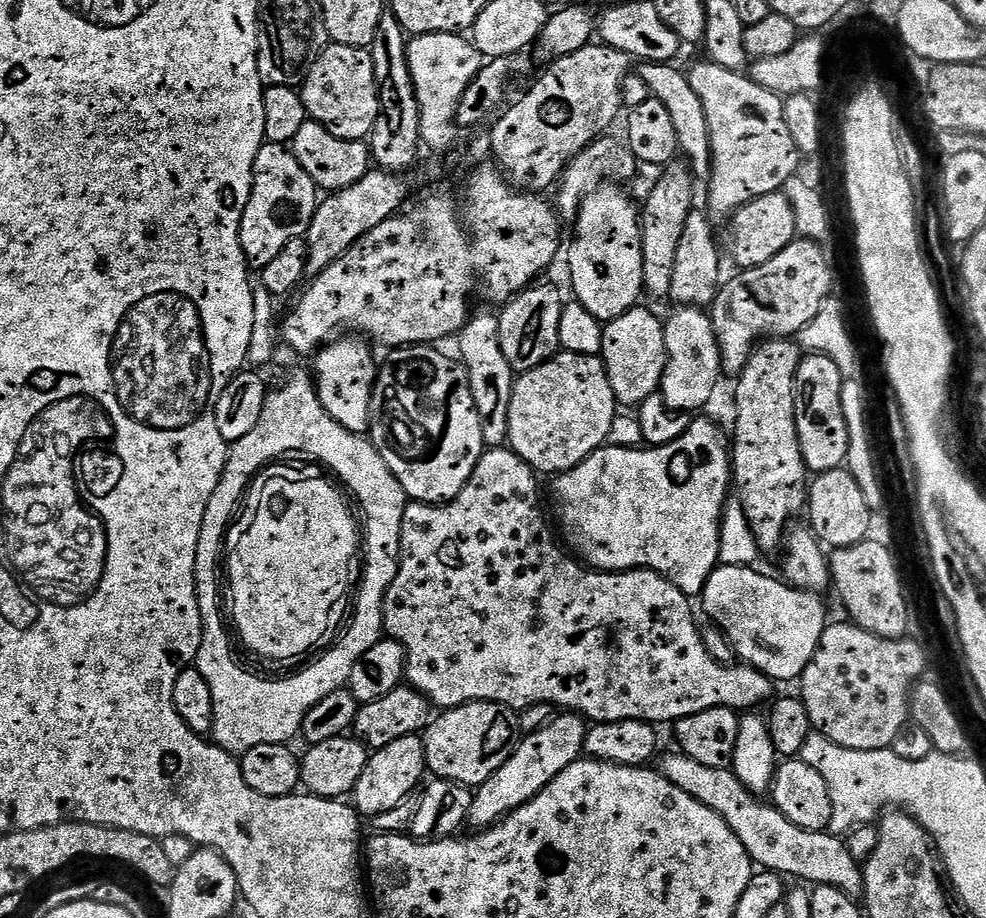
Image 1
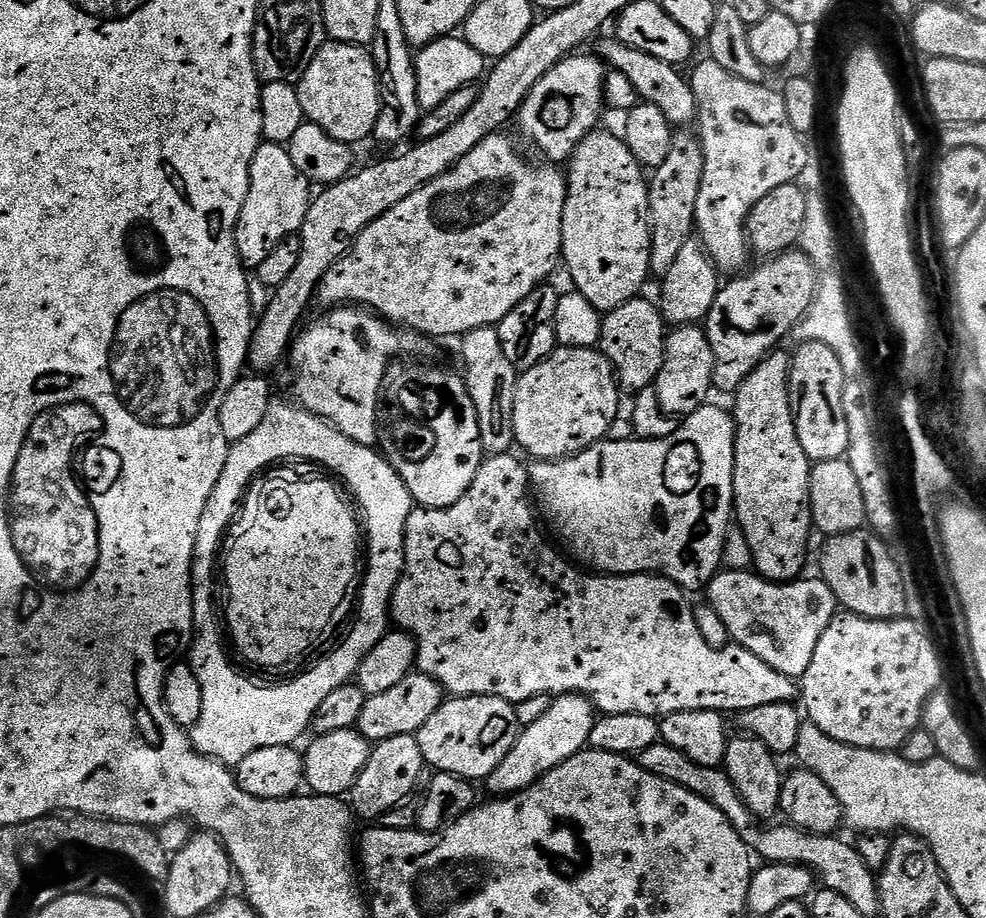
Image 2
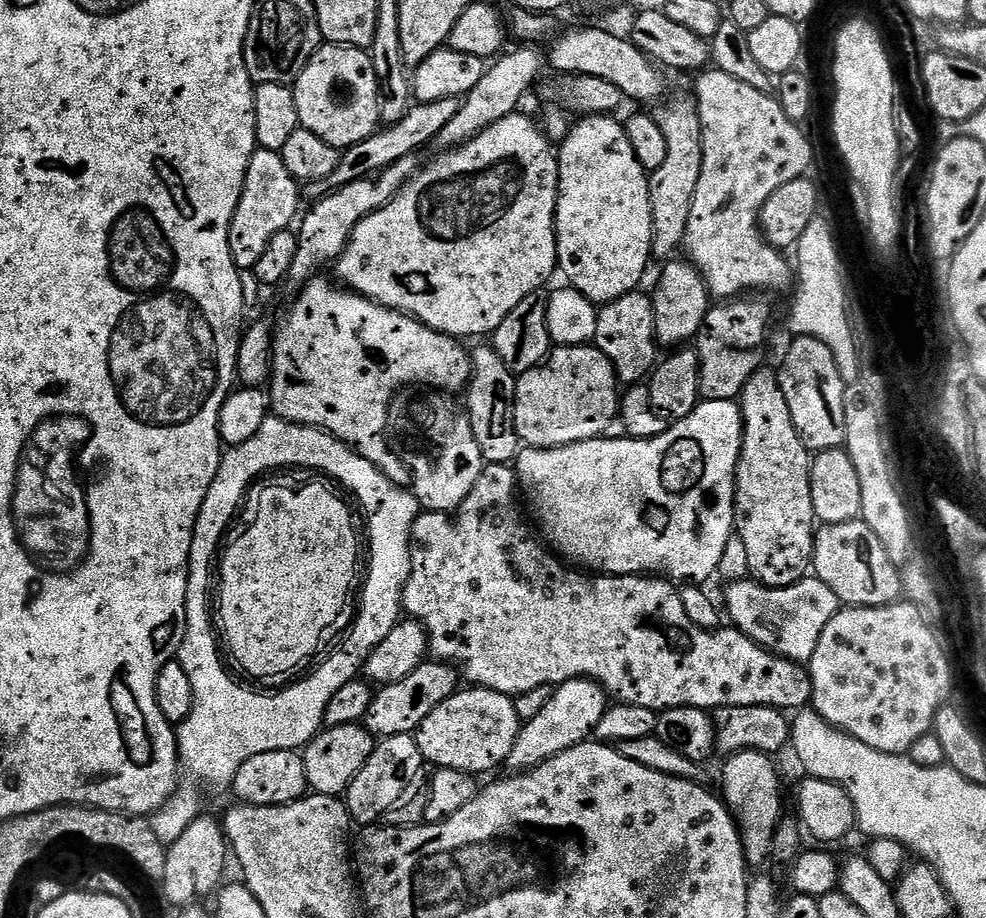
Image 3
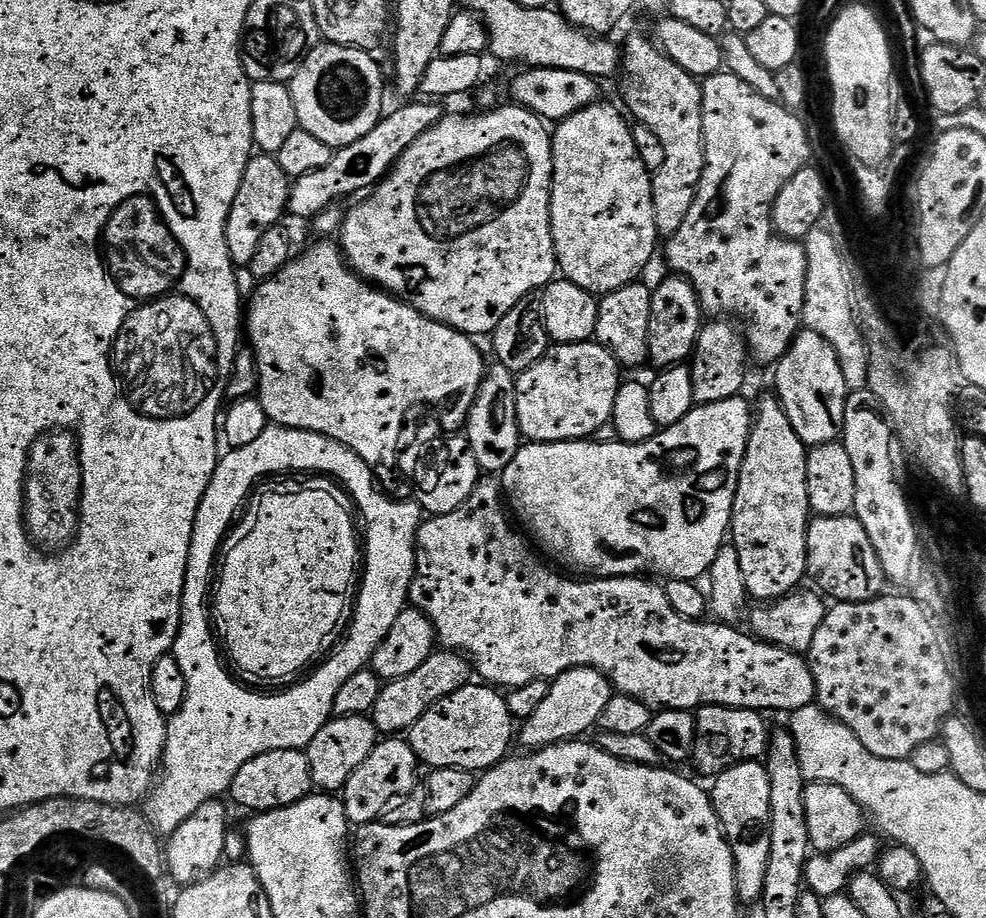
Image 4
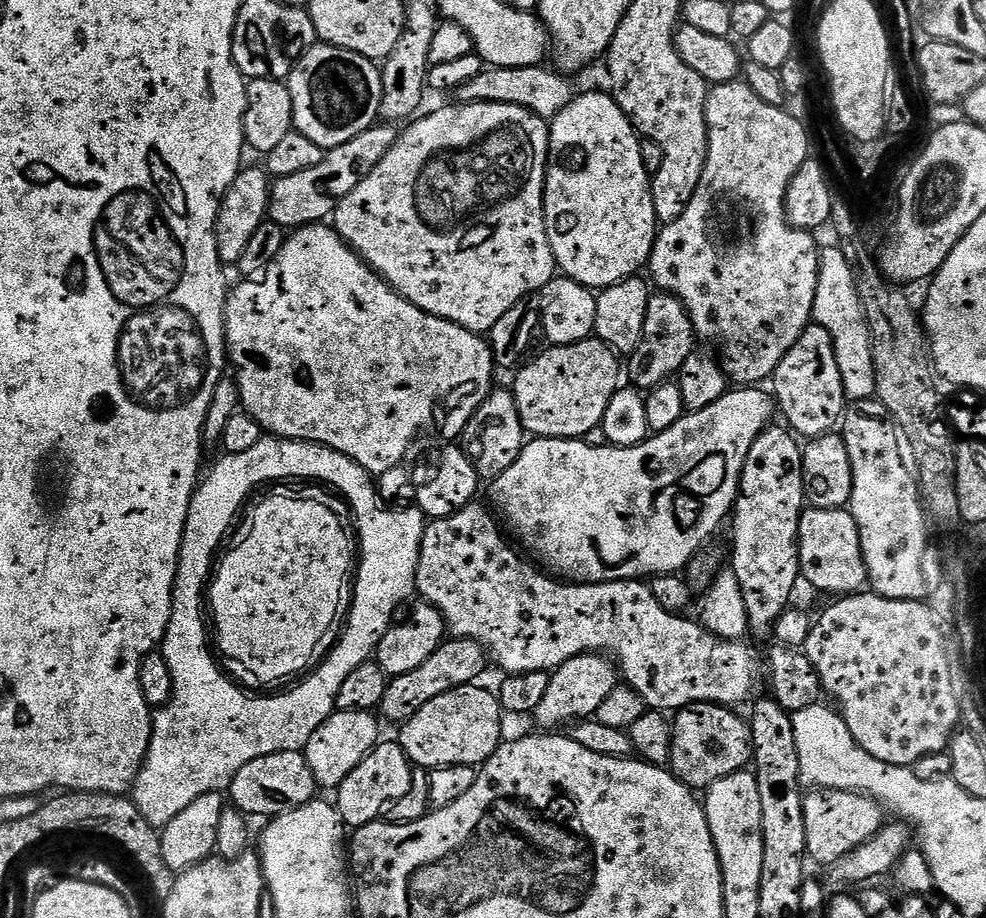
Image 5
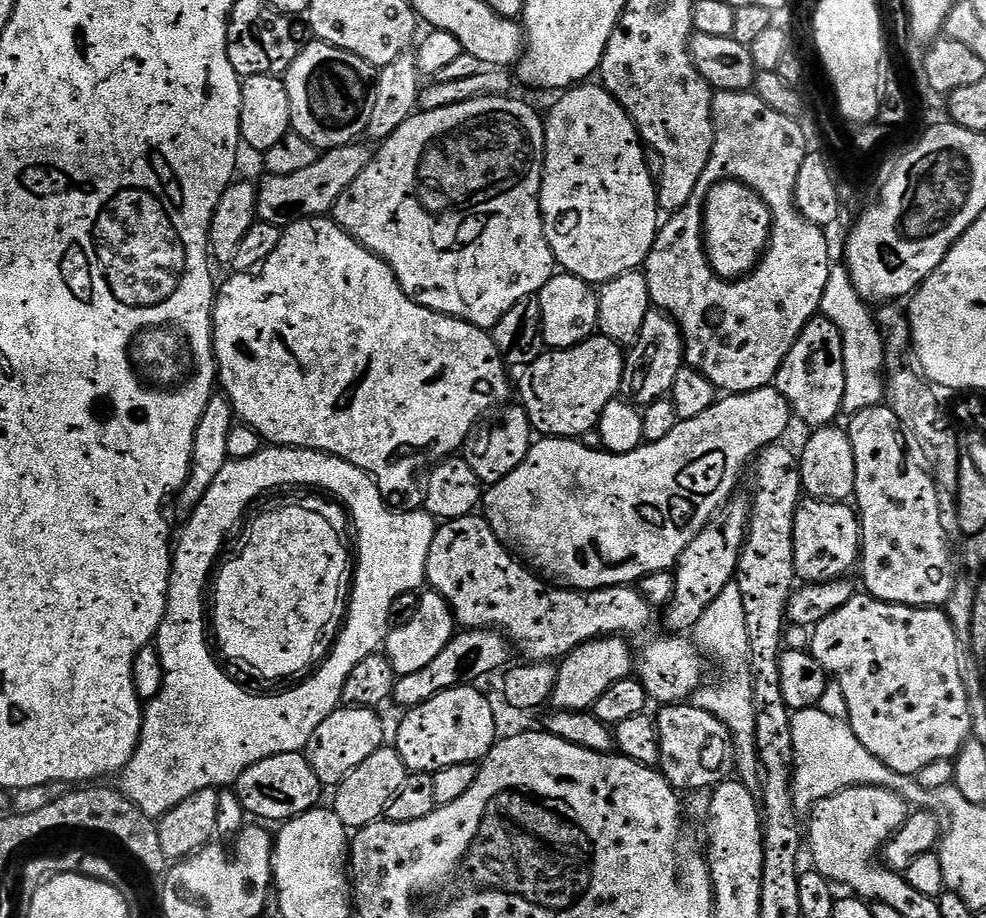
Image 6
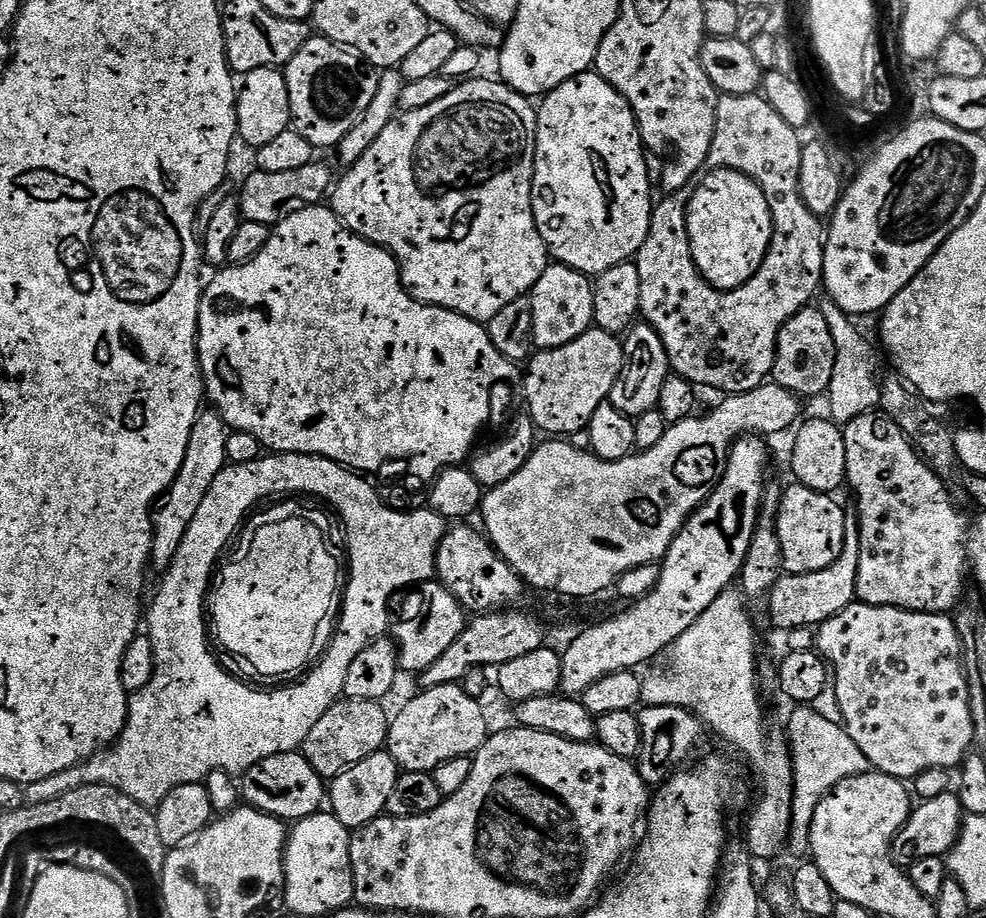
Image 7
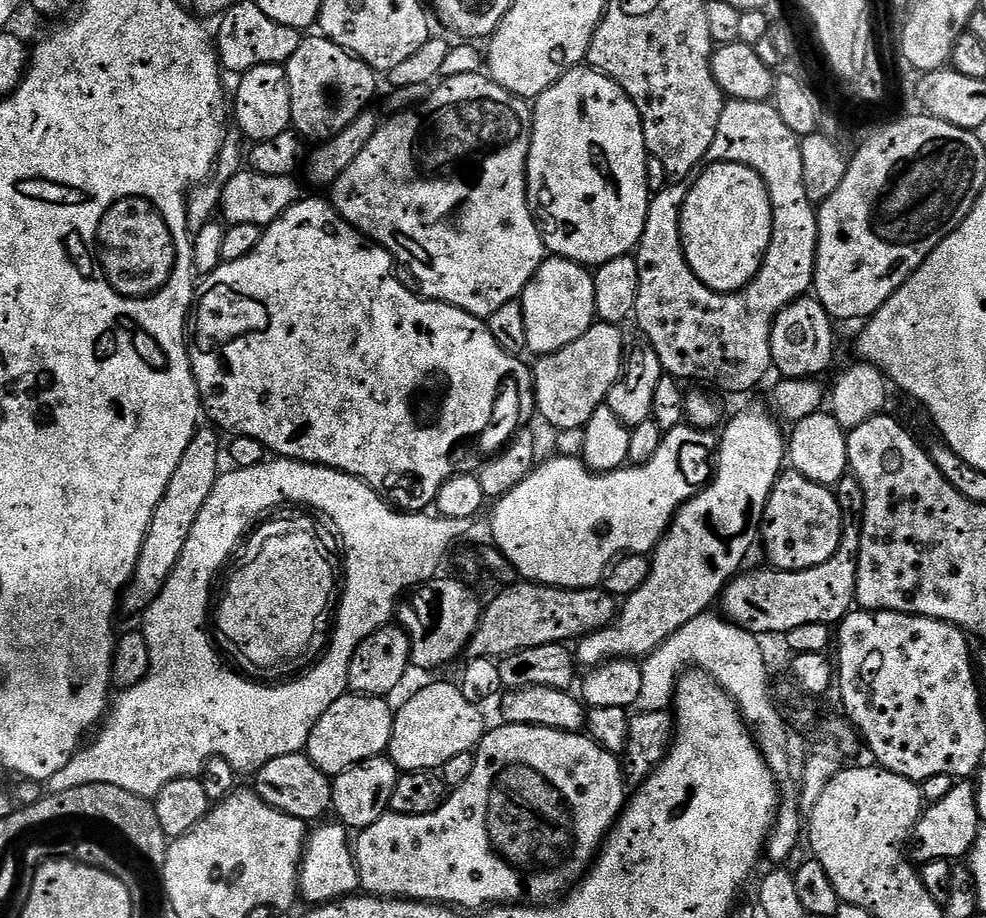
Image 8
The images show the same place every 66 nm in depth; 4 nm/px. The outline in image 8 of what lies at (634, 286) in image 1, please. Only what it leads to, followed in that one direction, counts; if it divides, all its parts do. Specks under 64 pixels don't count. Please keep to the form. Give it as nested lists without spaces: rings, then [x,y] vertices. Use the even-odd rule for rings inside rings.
[[[581,66],[569,68],[567,72],[564,72],[562,78],[554,82],[554,86],[550,86],[541,96],[536,97],[531,109],[532,141],[528,155],[528,205],[532,211],[532,217],[536,219],[536,225],[540,227],[545,249],[552,256],[561,256],[585,266],[599,266],[610,262],[610,258],[622,258],[629,255],[640,243],[650,203],[650,193],[647,188],[647,160],[650,153],[644,141],[640,115],[632,99],[624,93],[622,86],[615,84],[610,77],[604,76],[591,66]]]

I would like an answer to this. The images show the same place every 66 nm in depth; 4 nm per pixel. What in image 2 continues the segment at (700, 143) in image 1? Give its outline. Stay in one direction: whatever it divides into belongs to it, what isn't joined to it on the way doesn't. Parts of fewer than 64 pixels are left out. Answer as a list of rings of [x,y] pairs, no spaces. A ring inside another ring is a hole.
[[[609,38],[599,41],[598,56],[611,71],[621,72],[630,78],[637,97],[645,104],[653,104],[662,112],[672,126],[688,126],[696,120],[696,99],[692,93],[692,85],[679,67],[662,62],[662,58],[653,58],[650,54],[642,54],[642,50],[634,50],[629,44]]]

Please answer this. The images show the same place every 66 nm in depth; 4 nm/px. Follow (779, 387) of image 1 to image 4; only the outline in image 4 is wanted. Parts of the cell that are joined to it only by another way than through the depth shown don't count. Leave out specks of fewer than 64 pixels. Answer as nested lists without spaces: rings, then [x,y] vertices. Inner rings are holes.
[[[775,395],[764,396],[754,404],[752,433],[740,467],[738,486],[732,507],[730,543],[737,548],[742,566],[742,577],[747,595],[754,601],[775,602],[801,587],[800,579],[808,576],[808,526],[810,523],[810,498],[806,486],[806,462],[809,449],[794,434],[790,418]]]

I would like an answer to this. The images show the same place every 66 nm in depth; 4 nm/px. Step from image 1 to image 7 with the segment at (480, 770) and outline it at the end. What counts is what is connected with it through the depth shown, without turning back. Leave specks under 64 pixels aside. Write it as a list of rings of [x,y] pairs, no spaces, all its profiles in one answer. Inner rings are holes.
[[[443,684],[417,691],[413,700],[391,717],[386,750],[406,772],[433,772],[450,758],[472,756],[490,735],[484,708],[460,684]]]

